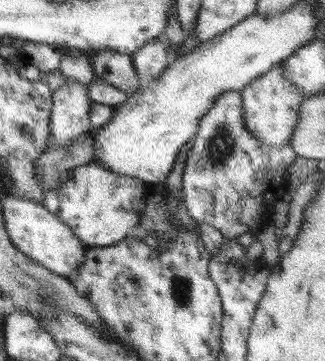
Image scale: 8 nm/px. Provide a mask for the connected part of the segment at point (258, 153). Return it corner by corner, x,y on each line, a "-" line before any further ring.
236,90
219,95
201,117
189,153
182,174
187,214
199,225
205,222
217,228
225,239
247,232
257,236
261,226
269,222
275,203
285,196
286,170
298,155
290,143
283,147
269,145
245,127
242,94

